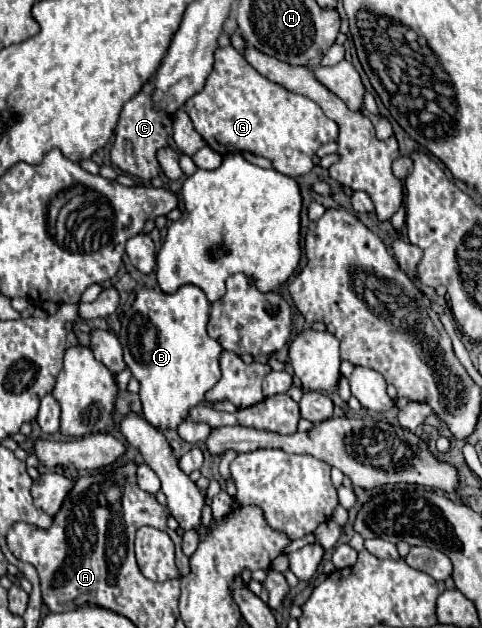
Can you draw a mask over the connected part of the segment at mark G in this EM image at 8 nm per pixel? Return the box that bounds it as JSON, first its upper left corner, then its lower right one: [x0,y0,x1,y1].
[184,45,338,177]

